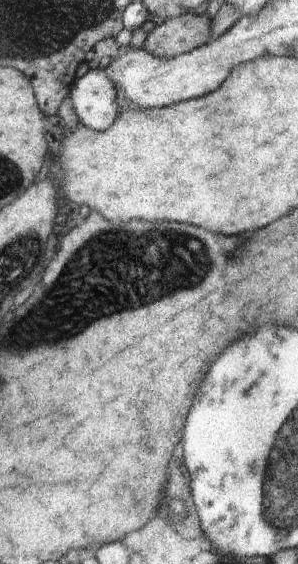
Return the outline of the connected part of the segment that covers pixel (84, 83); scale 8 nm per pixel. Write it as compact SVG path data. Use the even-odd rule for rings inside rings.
M92 66L92 68L76 82L76 85L73 86L72 93L69 95L72 98L72 105L81 124L96 131L107 130L114 123L116 116L120 112L118 104L115 101L116 92L116 86L105 74L105 71Z

